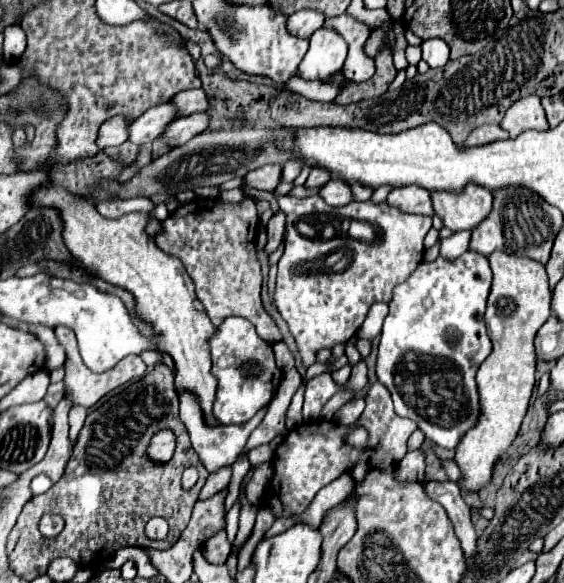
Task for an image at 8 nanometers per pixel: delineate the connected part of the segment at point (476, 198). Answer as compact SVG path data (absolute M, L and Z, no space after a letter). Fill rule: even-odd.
M466 186L462 194L430 194L434 212L452 232L472 230L492 210L492 192L480 186Z

